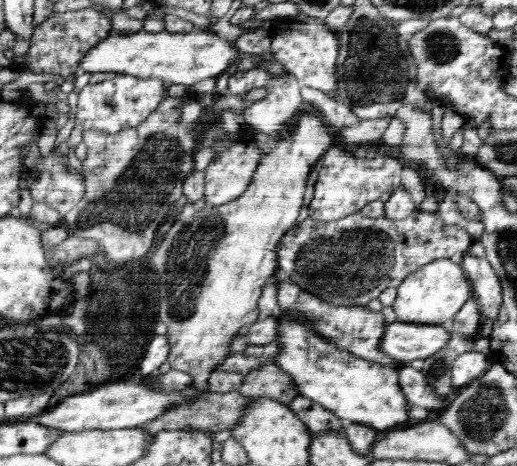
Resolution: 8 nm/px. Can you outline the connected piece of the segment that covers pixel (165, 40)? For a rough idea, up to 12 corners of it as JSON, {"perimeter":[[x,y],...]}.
{"perimeter":[[110,33],[79,72],[193,86],[238,62],[214,33]]}

